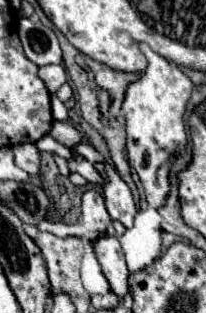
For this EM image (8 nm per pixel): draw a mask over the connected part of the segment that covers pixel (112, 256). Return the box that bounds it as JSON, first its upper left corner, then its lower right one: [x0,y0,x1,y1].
[93,235,131,297]

